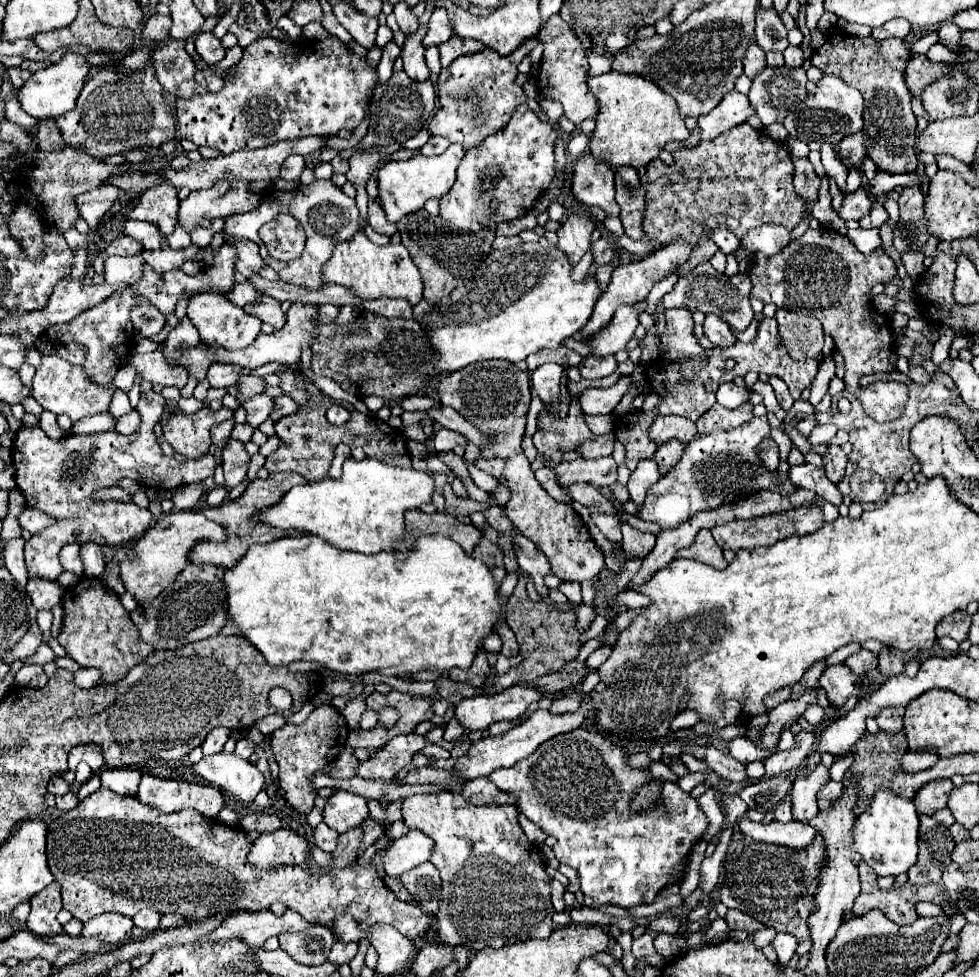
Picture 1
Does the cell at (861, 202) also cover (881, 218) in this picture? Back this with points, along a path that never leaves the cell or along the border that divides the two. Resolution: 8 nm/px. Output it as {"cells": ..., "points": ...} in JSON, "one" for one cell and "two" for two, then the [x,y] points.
{"cells":"two","points":[[859,221],[861,220],[861,218],[864,218],[865,216],[868,216],[870,214],[870,209],[872,208],[873,200]]}

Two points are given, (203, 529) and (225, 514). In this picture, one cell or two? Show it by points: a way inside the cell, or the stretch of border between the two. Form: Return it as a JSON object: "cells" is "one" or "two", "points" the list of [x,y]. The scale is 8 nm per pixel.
{"cells":"two","points":[[190,554],[193,548],[200,543],[224,544],[226,542],[225,527],[221,526],[217,521],[209,520],[209,517],[206,517],[202,512]]}

